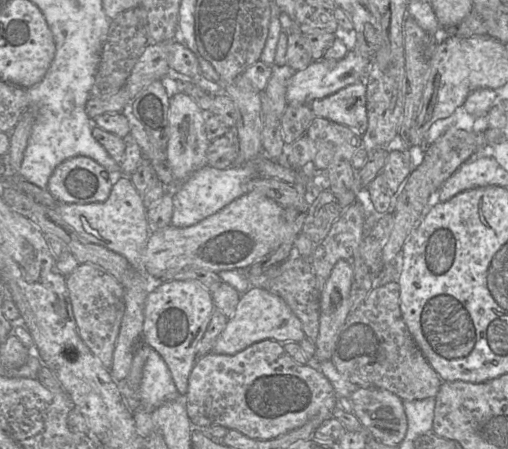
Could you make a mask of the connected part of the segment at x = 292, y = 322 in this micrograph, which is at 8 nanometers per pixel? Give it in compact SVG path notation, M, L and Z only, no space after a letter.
M250 287L245 293L241 294L234 315L228 319L225 329L217 338L211 352L234 355L262 340L299 343L304 338L306 336L300 320L282 298L267 289Z

